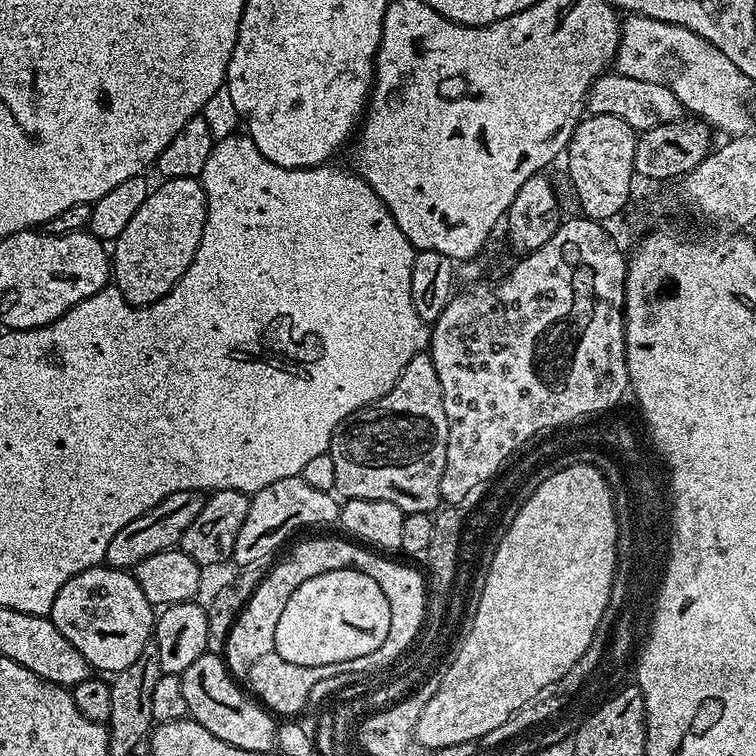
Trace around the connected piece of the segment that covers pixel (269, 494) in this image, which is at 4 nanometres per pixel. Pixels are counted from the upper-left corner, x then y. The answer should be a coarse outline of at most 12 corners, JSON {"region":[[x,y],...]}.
{"region":[[300,475],[249,499],[232,560],[264,564],[299,528],[335,525],[341,501]]}

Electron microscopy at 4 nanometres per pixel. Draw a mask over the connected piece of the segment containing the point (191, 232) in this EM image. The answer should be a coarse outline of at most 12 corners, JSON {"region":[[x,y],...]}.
{"region":[[197,177],[165,179],[112,244],[113,283],[160,300],[197,252]]}

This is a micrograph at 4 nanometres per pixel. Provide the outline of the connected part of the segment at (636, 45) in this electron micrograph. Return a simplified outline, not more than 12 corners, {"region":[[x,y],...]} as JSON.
{"region":[[625,15],[614,71],[664,84],[725,137],[754,86],[689,28]]}

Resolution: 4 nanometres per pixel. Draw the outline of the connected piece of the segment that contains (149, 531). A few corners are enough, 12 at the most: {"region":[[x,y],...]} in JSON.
{"region":[[175,492],[122,526],[107,567],[135,570],[177,547],[205,497]]}

